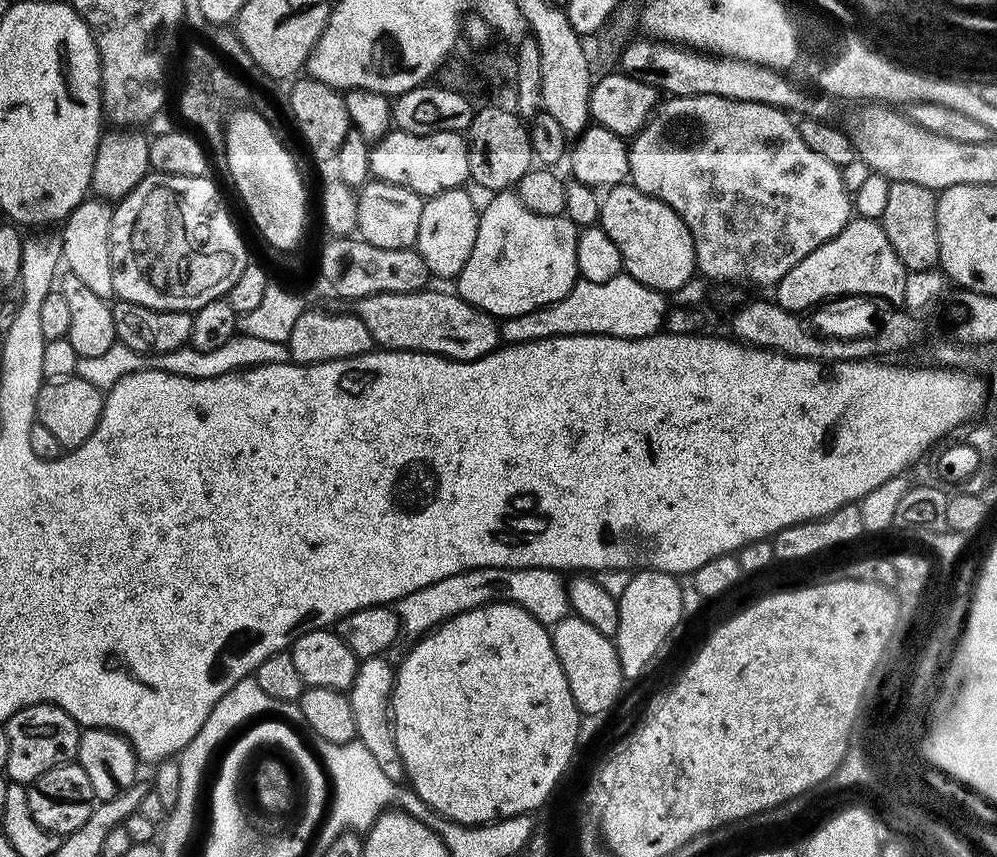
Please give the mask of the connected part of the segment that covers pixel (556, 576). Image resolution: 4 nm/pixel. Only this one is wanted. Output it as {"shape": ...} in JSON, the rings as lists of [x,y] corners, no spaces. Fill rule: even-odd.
{"shape":[[[475,568],[462,574],[450,574],[450,578],[442,578],[442,582],[422,586],[422,590],[414,590],[414,594],[406,594],[396,601],[394,611],[400,619],[401,637],[415,642],[458,614],[497,602],[522,606],[522,610],[546,626],[558,623],[570,612],[565,577],[550,568]]]}

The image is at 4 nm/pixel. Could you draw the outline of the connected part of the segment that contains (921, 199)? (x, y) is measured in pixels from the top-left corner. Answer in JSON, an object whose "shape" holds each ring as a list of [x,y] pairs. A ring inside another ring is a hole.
{"shape":[[[891,181],[889,201],[881,224],[895,253],[908,271],[931,271],[940,258],[940,236],[937,228],[937,193],[914,182]]]}

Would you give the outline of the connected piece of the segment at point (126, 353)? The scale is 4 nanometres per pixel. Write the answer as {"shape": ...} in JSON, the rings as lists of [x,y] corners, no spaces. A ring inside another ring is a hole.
{"shape":[[[246,334],[232,336],[230,341],[218,349],[204,352],[196,351],[191,346],[179,348],[176,351],[168,351],[160,355],[142,355],[141,352],[132,351],[125,344],[117,342],[106,353],[95,358],[78,358],[76,362],[76,375],[91,385],[98,386],[106,392],[117,384],[126,373],[136,373],[142,370],[162,370],[166,373],[178,374],[182,377],[208,378],[218,377],[224,373],[241,371],[248,367],[256,367],[264,364],[283,364],[289,361],[288,348],[283,342],[271,342],[265,339],[255,338]]]}

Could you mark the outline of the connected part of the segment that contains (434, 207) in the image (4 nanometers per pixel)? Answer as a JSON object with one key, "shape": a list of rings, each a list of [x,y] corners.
{"shape":[[[463,187],[451,188],[424,200],[414,247],[420,253],[422,262],[426,262],[433,277],[459,276],[462,266],[466,266],[466,258],[470,258],[470,250],[474,250],[474,238],[478,238],[480,212],[478,204],[476,208],[475,202],[472,201],[471,194],[464,191],[468,190]]]}

